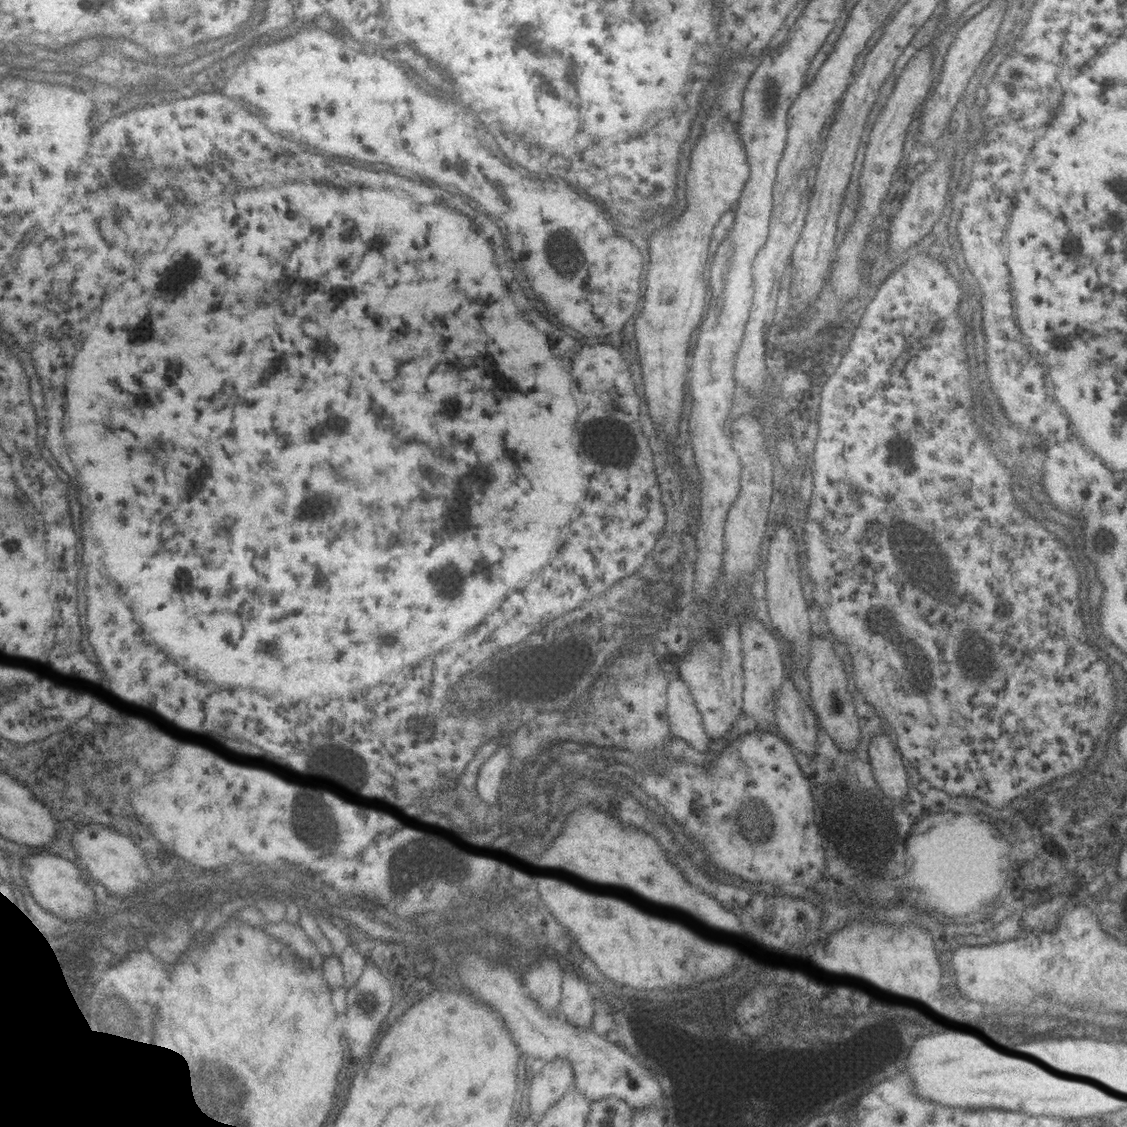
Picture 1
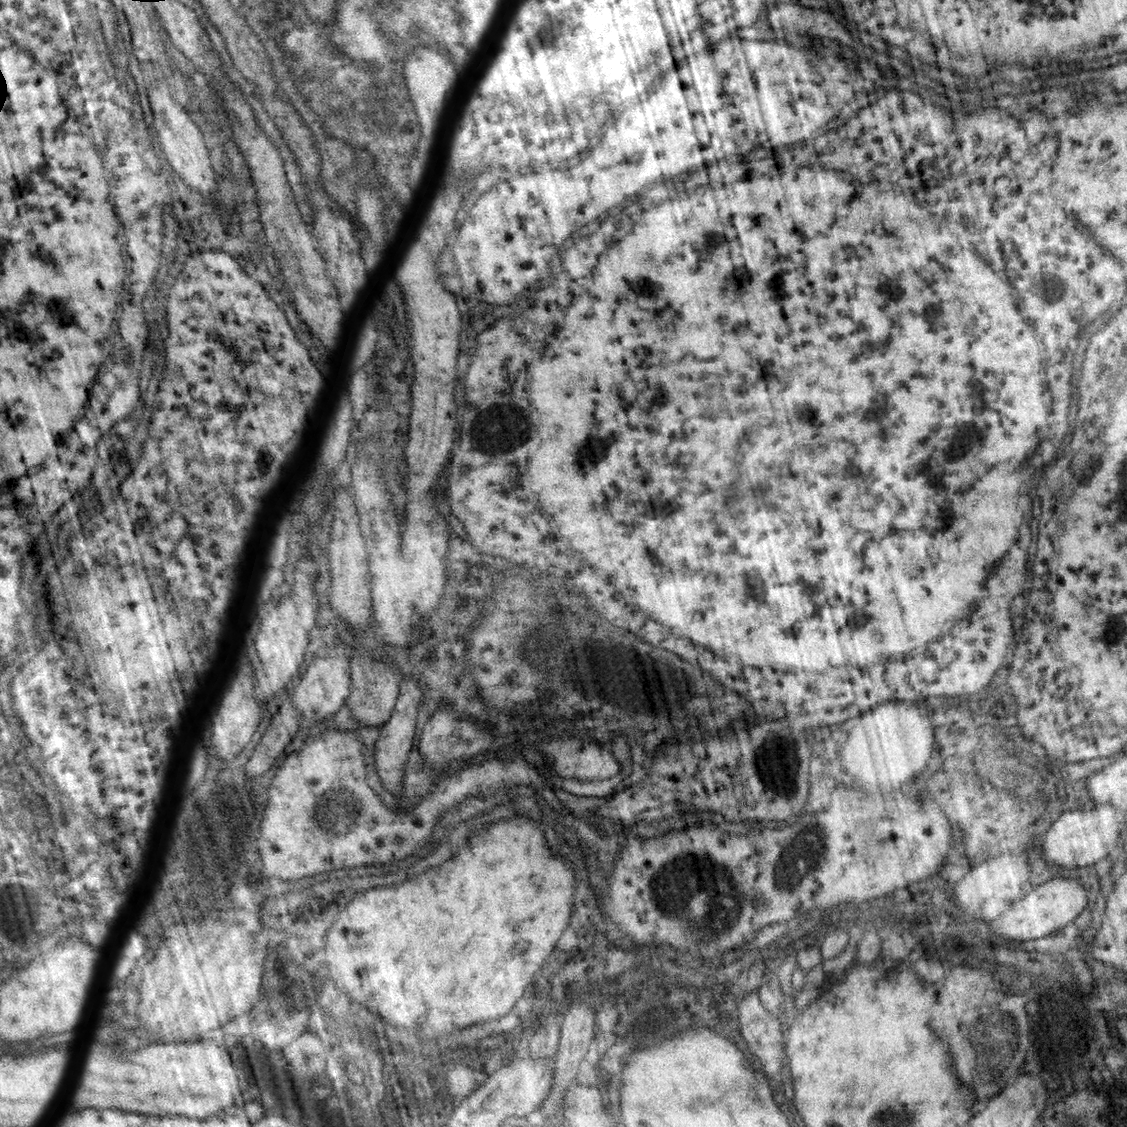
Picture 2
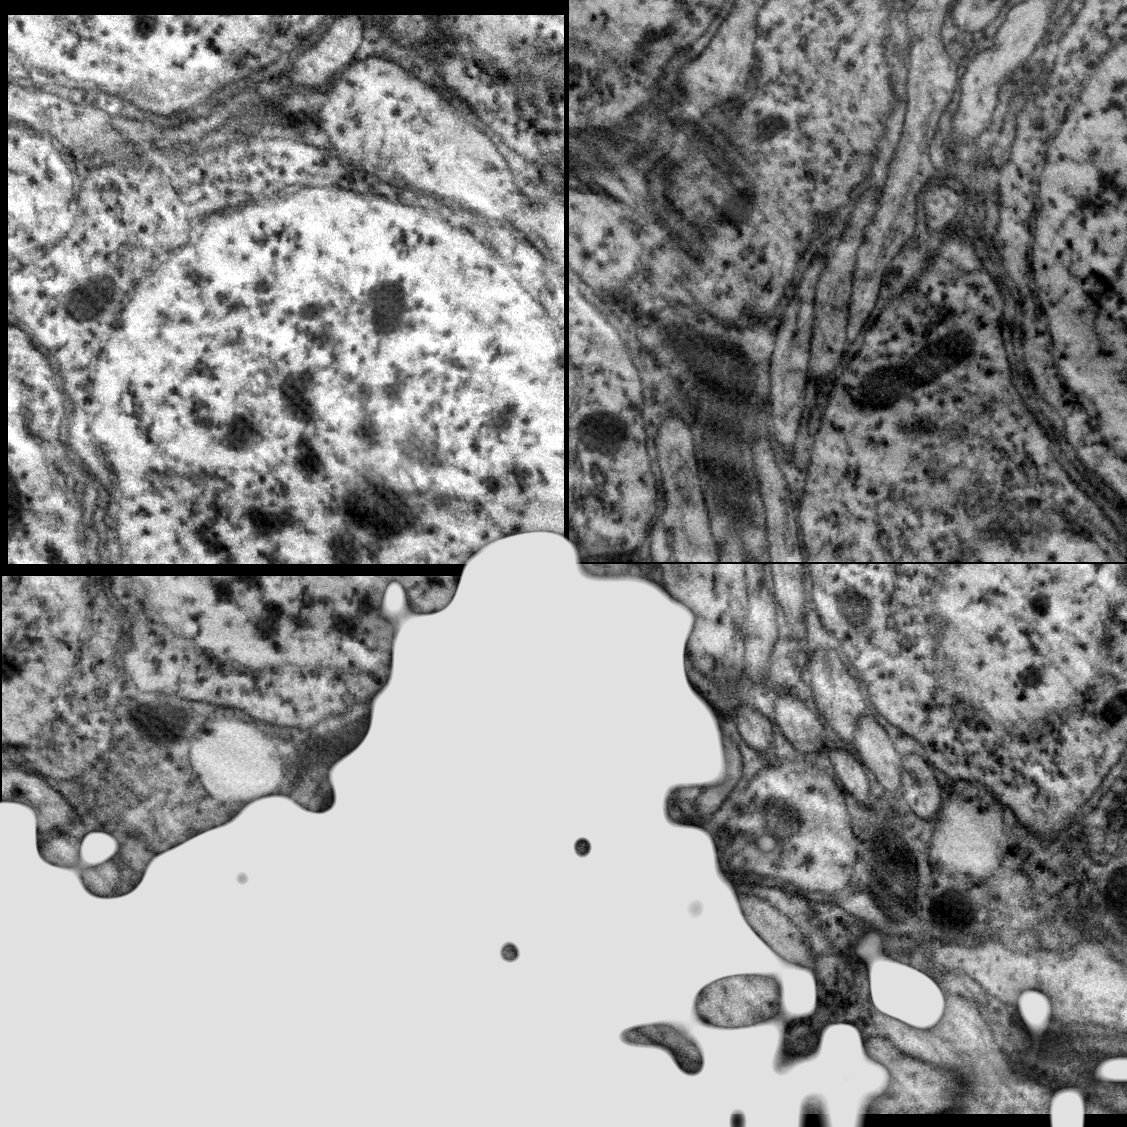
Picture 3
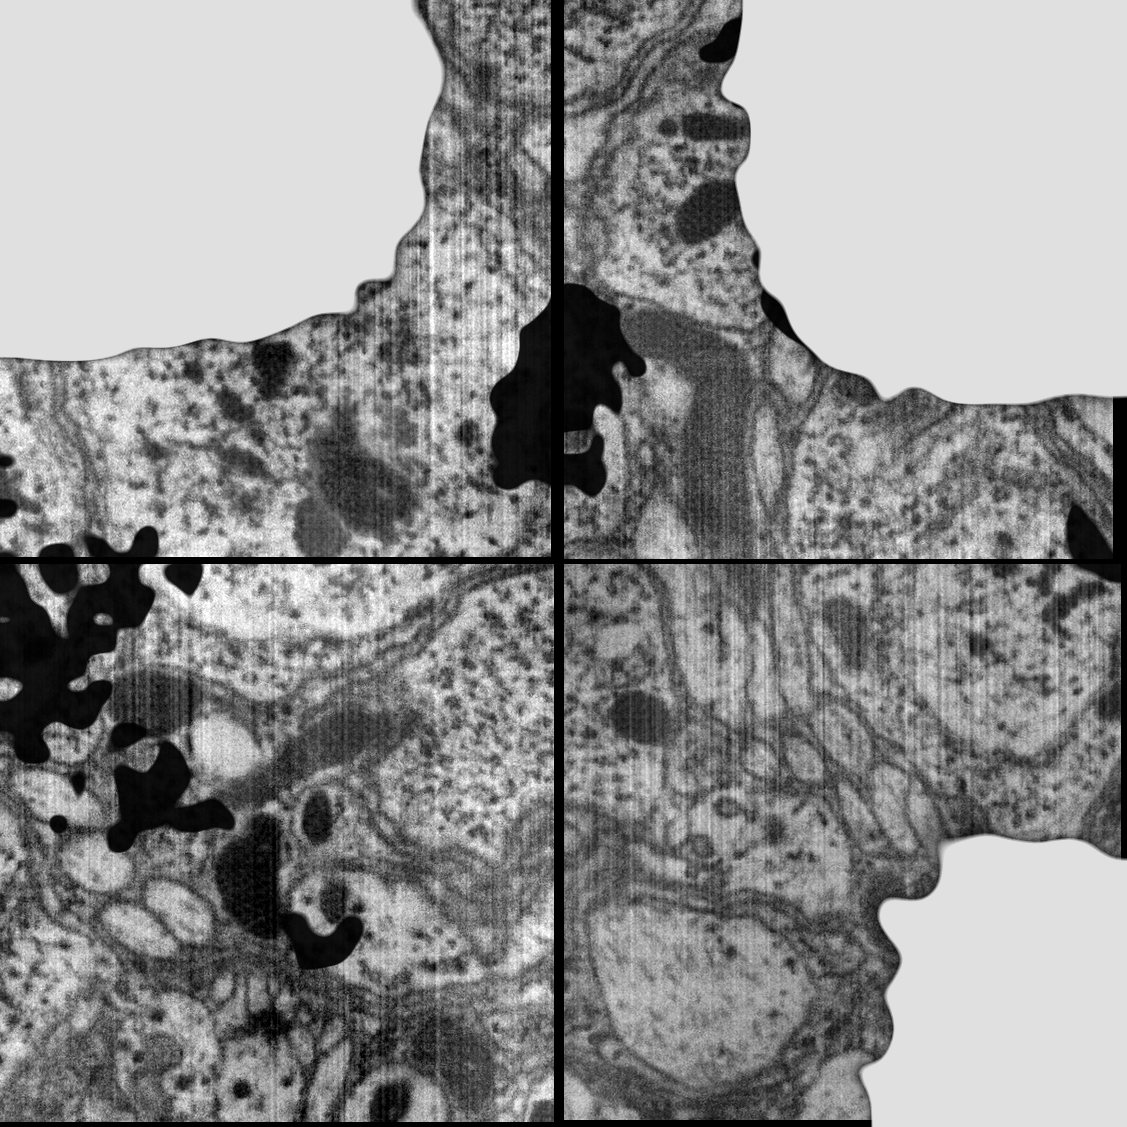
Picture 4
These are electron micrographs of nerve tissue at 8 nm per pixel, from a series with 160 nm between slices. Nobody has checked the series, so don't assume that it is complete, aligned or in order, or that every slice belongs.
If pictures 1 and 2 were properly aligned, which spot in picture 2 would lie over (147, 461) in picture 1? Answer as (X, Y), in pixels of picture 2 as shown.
(970, 450)

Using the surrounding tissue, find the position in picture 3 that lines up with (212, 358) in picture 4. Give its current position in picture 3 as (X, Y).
(232, 380)

